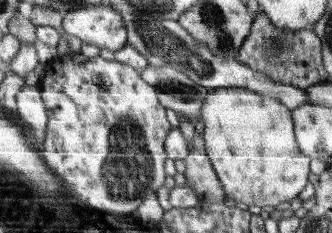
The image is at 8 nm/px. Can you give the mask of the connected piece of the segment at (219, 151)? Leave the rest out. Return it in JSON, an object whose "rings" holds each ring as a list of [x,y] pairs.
{"rings":[[[241,87],[212,89],[206,99],[202,110],[206,151],[229,198],[248,207],[275,206],[307,188],[311,157],[300,148],[293,113],[282,101]]]}

